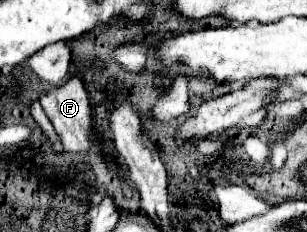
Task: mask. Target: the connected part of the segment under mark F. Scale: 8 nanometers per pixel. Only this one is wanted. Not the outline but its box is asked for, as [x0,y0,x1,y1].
[40,75,124,179]

